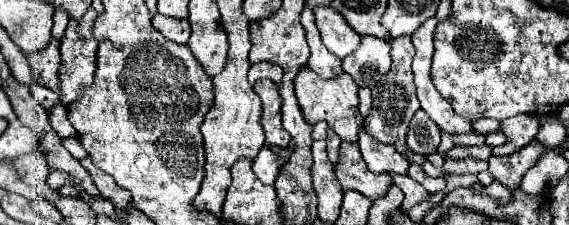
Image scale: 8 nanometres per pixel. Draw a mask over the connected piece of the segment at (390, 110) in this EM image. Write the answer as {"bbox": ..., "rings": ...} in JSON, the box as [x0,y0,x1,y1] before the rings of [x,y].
{"bbox":[363,37,427,167],"rings":[[[399,37],[399,39],[391,39],[391,59],[393,59],[393,67],[391,71],[387,71],[381,77],[381,83],[373,87],[373,107],[371,113],[367,115],[363,127],[369,135],[373,135],[375,139],[379,139],[381,143],[391,143],[397,147],[399,153],[407,153],[411,163],[419,163],[421,167],[427,165],[427,159],[423,155],[417,153],[409,153],[407,151],[407,143],[405,143],[405,133],[409,127],[411,117],[419,111],[419,103],[417,103],[417,95],[415,95],[415,83],[413,83],[413,71],[411,71],[411,59],[413,59],[413,45],[411,45],[411,37]]]}

